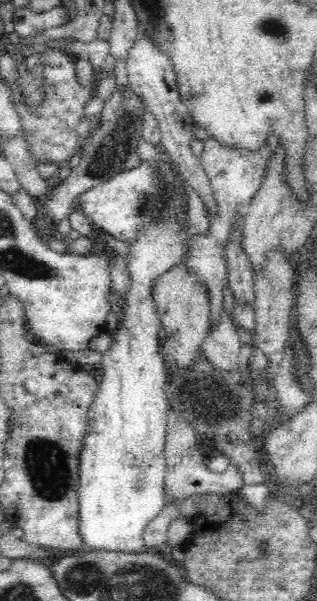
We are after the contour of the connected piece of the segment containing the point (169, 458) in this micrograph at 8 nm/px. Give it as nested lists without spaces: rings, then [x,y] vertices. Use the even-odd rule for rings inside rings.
[[[169,409],[165,437],[166,479],[164,479],[164,502],[178,502],[194,493],[233,493],[243,486],[241,471],[230,464],[223,473],[211,472],[196,448],[196,430],[178,411]]]

